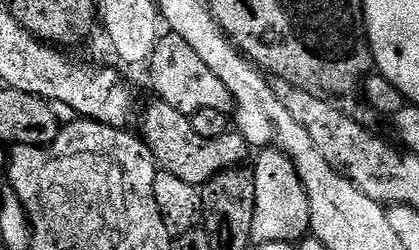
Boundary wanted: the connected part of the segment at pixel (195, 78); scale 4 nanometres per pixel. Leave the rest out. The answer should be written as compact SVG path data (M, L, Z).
M165 32L159 38L150 58L152 65L152 89L155 96L164 101L174 111L194 114L198 111L222 111L226 114L233 112L232 96L226 91L226 83L206 67L206 63L194 52L194 47L186 43L186 39L177 33Z

